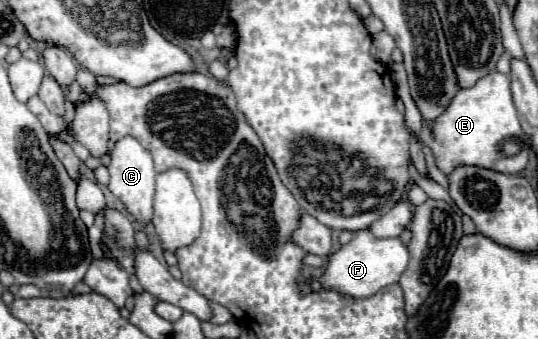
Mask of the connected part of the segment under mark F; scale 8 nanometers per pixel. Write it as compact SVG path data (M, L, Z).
M361 230L353 236L349 244L343 244L327 258L327 268L321 278L313 278L307 284L311 284L313 292L337 290L353 298L367 298L373 296L377 290L395 284L407 264L409 250L399 238L375 238L373 234L369 234L369 230Z

